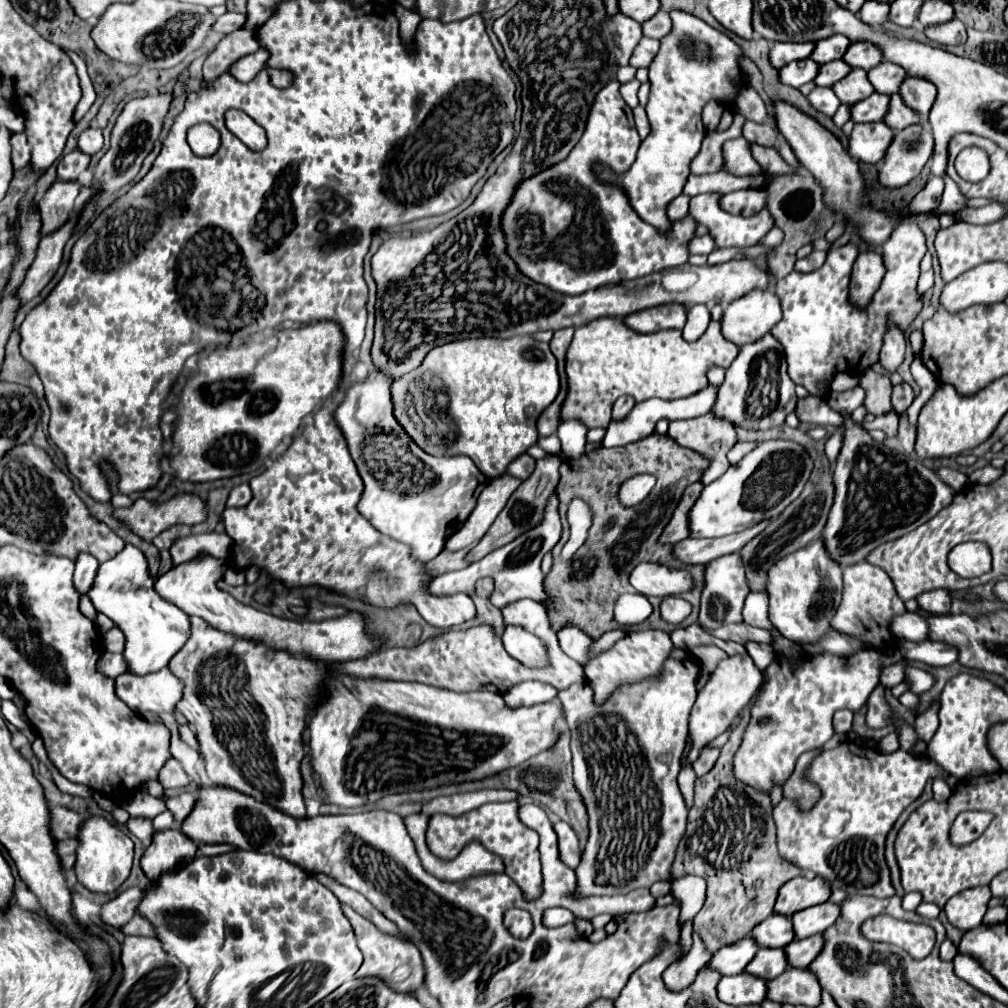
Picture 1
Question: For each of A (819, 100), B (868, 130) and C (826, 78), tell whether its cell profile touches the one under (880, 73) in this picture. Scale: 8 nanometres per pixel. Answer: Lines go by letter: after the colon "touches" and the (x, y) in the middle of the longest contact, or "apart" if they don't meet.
A: apart
B: apart
C: apart

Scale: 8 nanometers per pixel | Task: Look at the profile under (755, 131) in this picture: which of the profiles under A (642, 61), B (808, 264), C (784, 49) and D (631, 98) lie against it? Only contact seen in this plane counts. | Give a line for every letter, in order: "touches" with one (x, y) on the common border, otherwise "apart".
A: apart
B: apart
C: apart
D: apart

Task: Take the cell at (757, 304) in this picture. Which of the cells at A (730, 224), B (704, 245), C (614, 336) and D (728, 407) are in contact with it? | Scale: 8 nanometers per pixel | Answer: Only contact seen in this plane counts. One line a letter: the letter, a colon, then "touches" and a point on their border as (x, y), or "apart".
A: apart
B: apart
C: touches (726, 337)
D: touches (755, 340)

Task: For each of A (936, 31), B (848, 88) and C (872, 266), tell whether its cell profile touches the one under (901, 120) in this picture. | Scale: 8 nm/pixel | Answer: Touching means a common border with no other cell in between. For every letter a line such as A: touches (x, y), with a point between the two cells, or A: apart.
A: apart
B: apart
C: apart

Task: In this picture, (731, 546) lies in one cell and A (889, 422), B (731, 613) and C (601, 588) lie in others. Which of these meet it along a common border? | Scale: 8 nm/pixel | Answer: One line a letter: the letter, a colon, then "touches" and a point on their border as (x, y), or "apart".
A: apart
B: touches (722, 555)
C: touches (685, 562)

